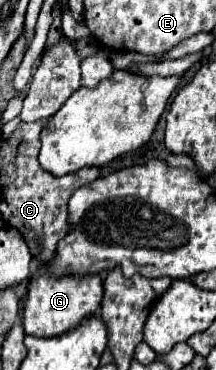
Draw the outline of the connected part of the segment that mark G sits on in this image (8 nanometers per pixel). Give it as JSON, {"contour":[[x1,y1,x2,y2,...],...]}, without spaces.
{"contour":[[49,272,41,276,31,276,27,296,23,302,23,330,25,334,39,338,51,338,69,332,81,318,95,314,99,310,101,298,103,298,103,282,99,276,67,274,55,278]]}

